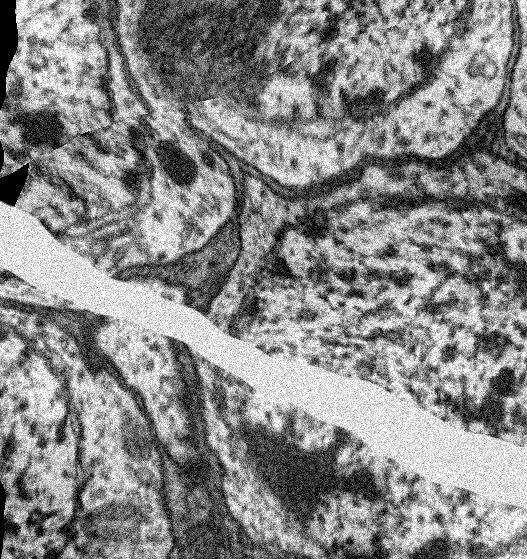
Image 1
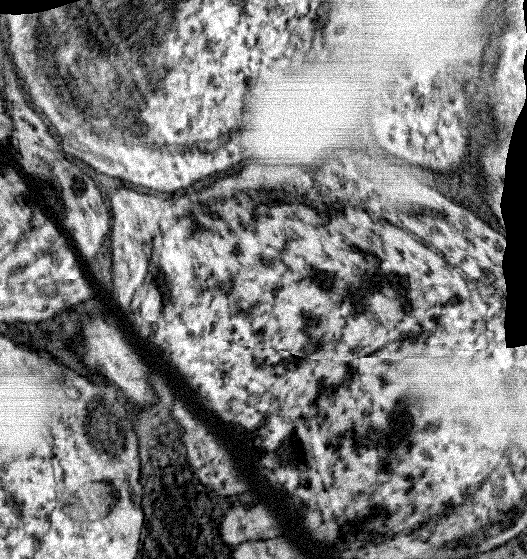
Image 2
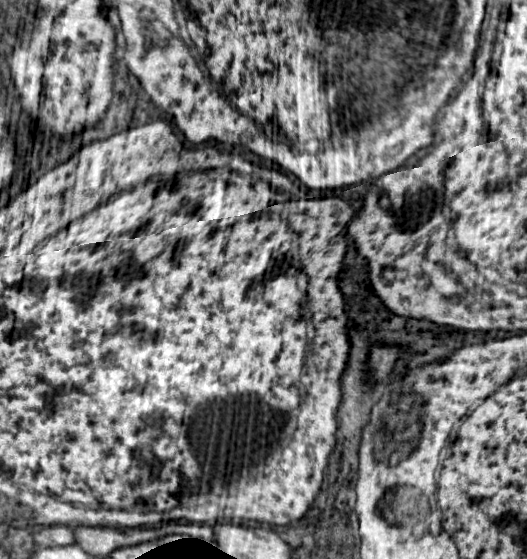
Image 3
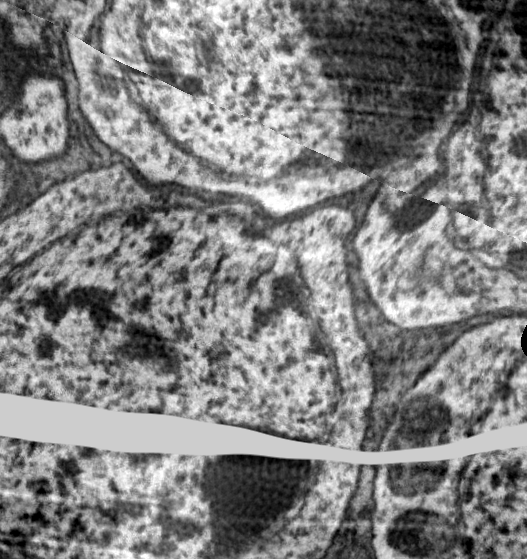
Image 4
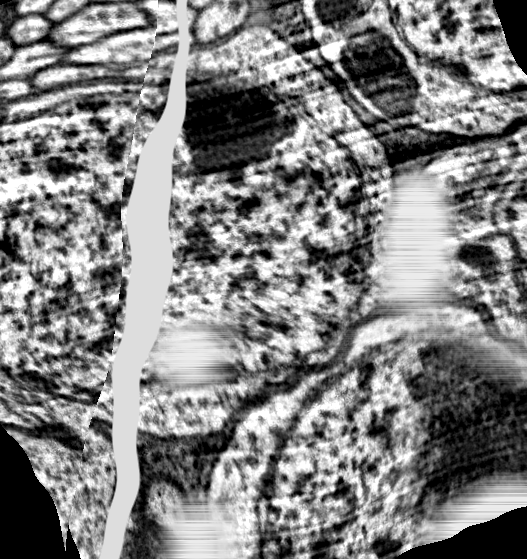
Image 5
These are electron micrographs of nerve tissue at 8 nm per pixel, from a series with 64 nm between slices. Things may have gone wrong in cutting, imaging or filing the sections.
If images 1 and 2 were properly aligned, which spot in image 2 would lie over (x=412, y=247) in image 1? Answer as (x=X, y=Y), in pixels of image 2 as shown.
(x=295, y=250)

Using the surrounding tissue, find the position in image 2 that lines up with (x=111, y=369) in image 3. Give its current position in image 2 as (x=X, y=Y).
(x=345, y=389)

